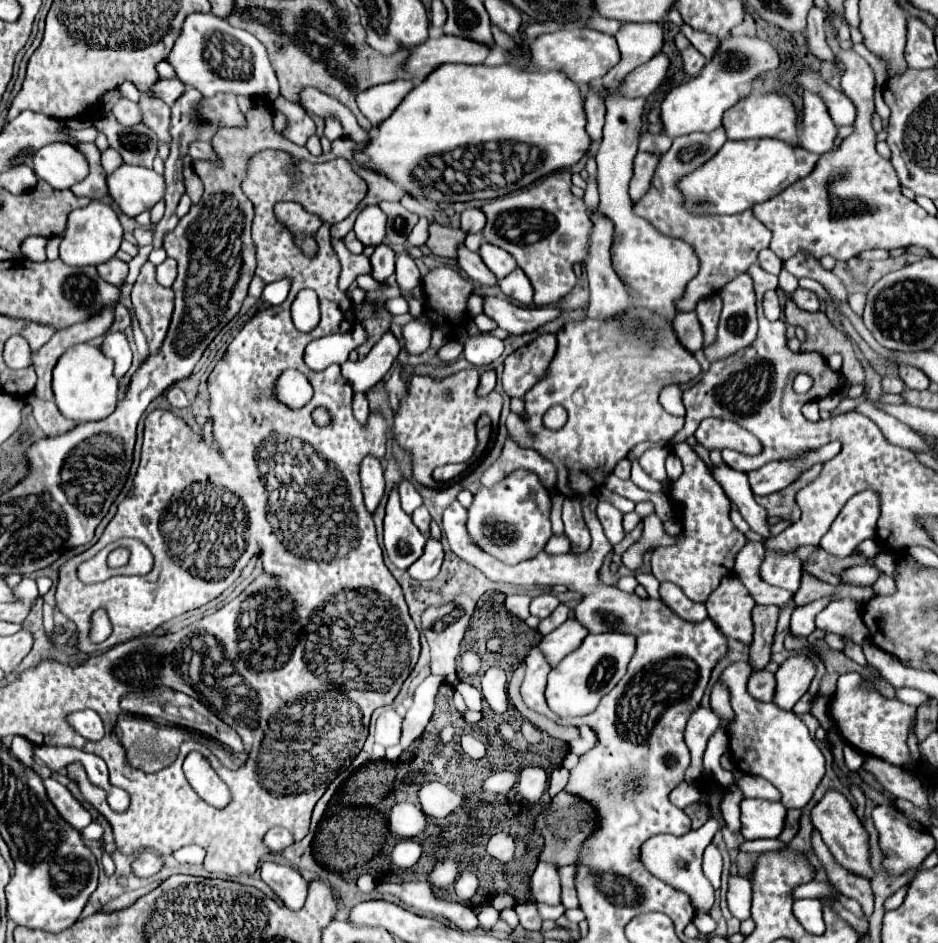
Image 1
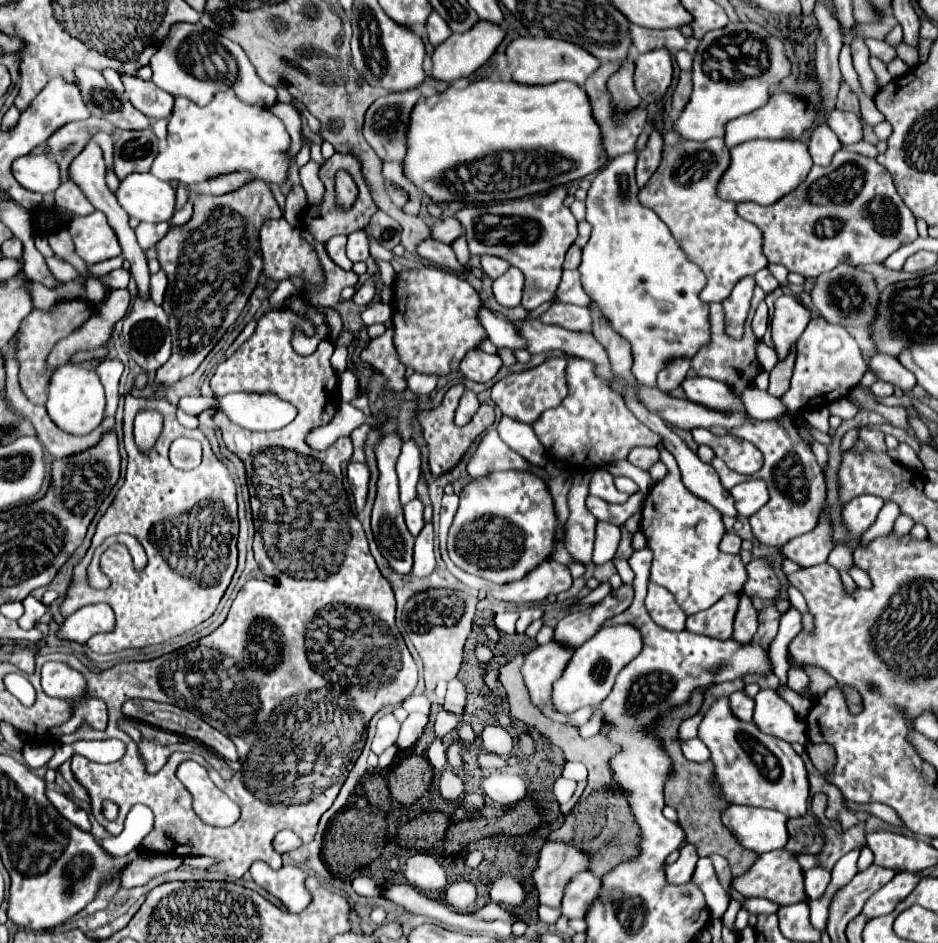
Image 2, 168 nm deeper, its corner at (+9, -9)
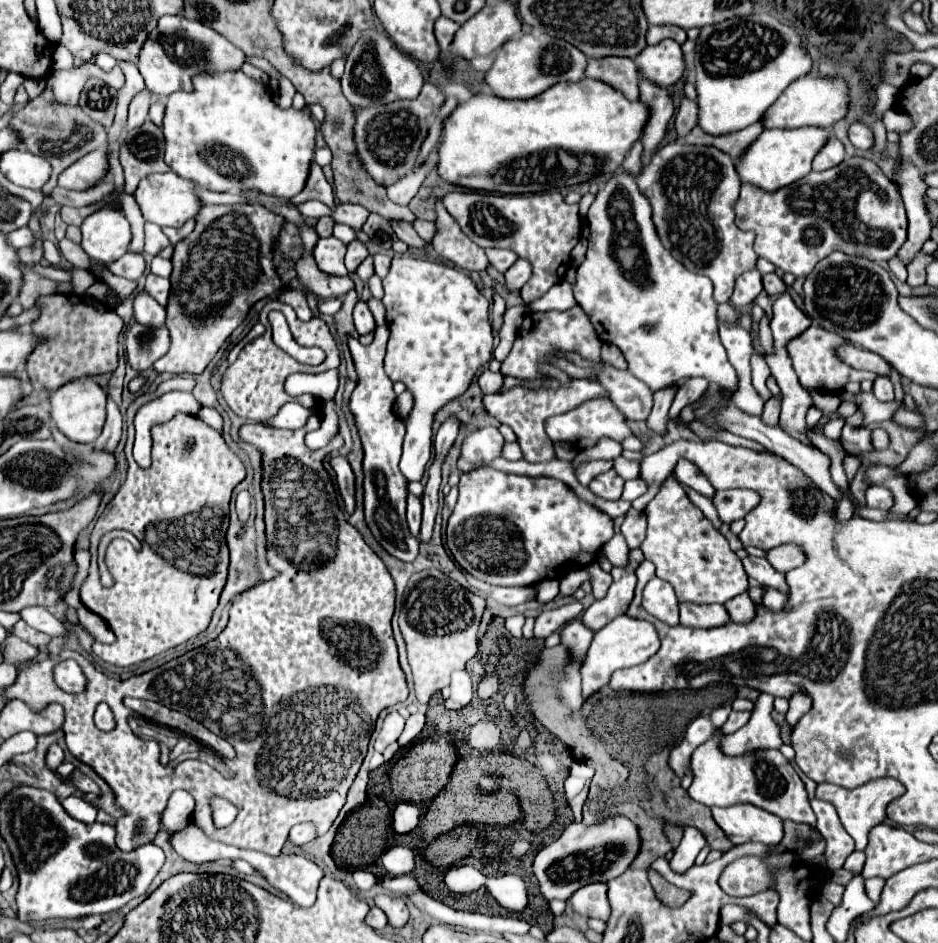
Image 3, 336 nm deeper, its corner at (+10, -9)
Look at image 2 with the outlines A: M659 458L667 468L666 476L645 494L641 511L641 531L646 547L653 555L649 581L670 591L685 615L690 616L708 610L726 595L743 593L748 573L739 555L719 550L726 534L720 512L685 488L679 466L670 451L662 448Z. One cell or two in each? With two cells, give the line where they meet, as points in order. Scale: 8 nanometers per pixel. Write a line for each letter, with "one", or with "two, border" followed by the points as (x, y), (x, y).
A: one

